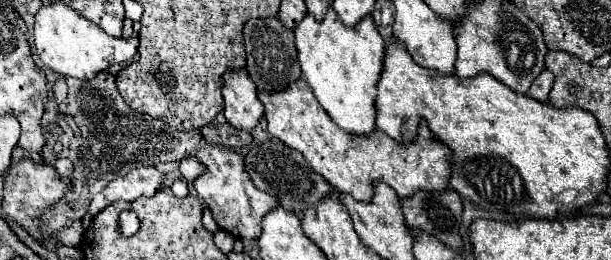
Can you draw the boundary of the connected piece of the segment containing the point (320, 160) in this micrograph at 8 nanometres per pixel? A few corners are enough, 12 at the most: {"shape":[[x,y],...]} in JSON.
{"shape":[[303,79],[259,93],[269,133],[337,191],[447,189],[449,149],[343,131]]}

